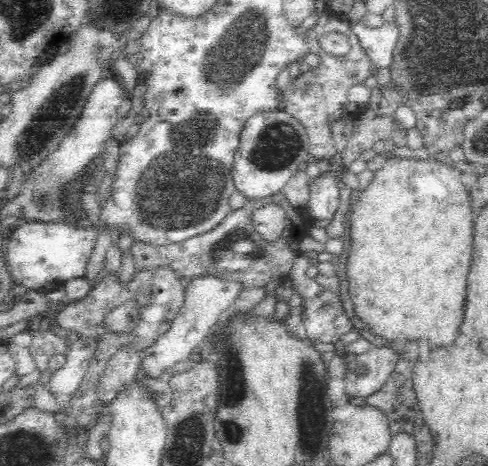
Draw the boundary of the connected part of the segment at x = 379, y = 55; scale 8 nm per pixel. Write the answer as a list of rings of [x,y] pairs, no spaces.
[[[393,21],[384,22],[379,27],[370,28],[363,23],[351,25],[352,31],[358,36],[365,57],[377,69],[390,67],[393,60],[394,46],[400,35],[400,28]]]

